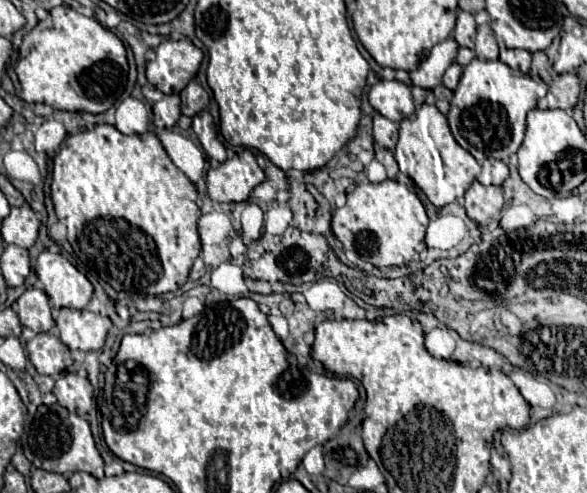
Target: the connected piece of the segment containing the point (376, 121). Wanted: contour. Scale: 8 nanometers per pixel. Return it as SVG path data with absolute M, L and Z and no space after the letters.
M381 114L373 116L373 138L379 146L393 150L397 144L397 132L399 132L399 126L395 122L383 118Z

